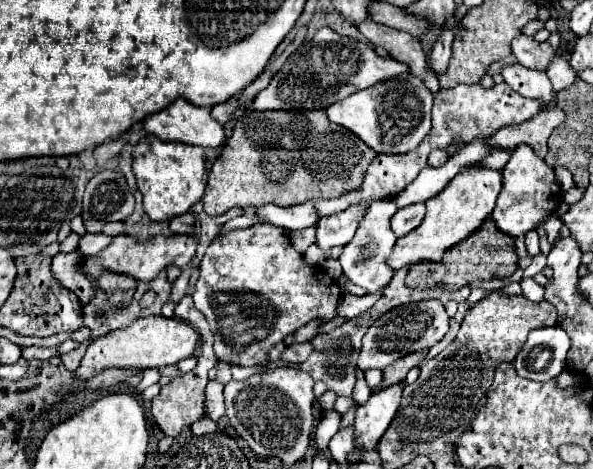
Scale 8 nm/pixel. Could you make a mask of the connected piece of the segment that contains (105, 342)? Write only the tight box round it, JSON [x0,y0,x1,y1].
[74,317,200,381]

